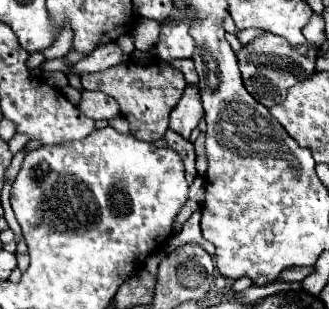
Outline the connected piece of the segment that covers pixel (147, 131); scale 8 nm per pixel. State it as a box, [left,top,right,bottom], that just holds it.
[81,60,187,142]

